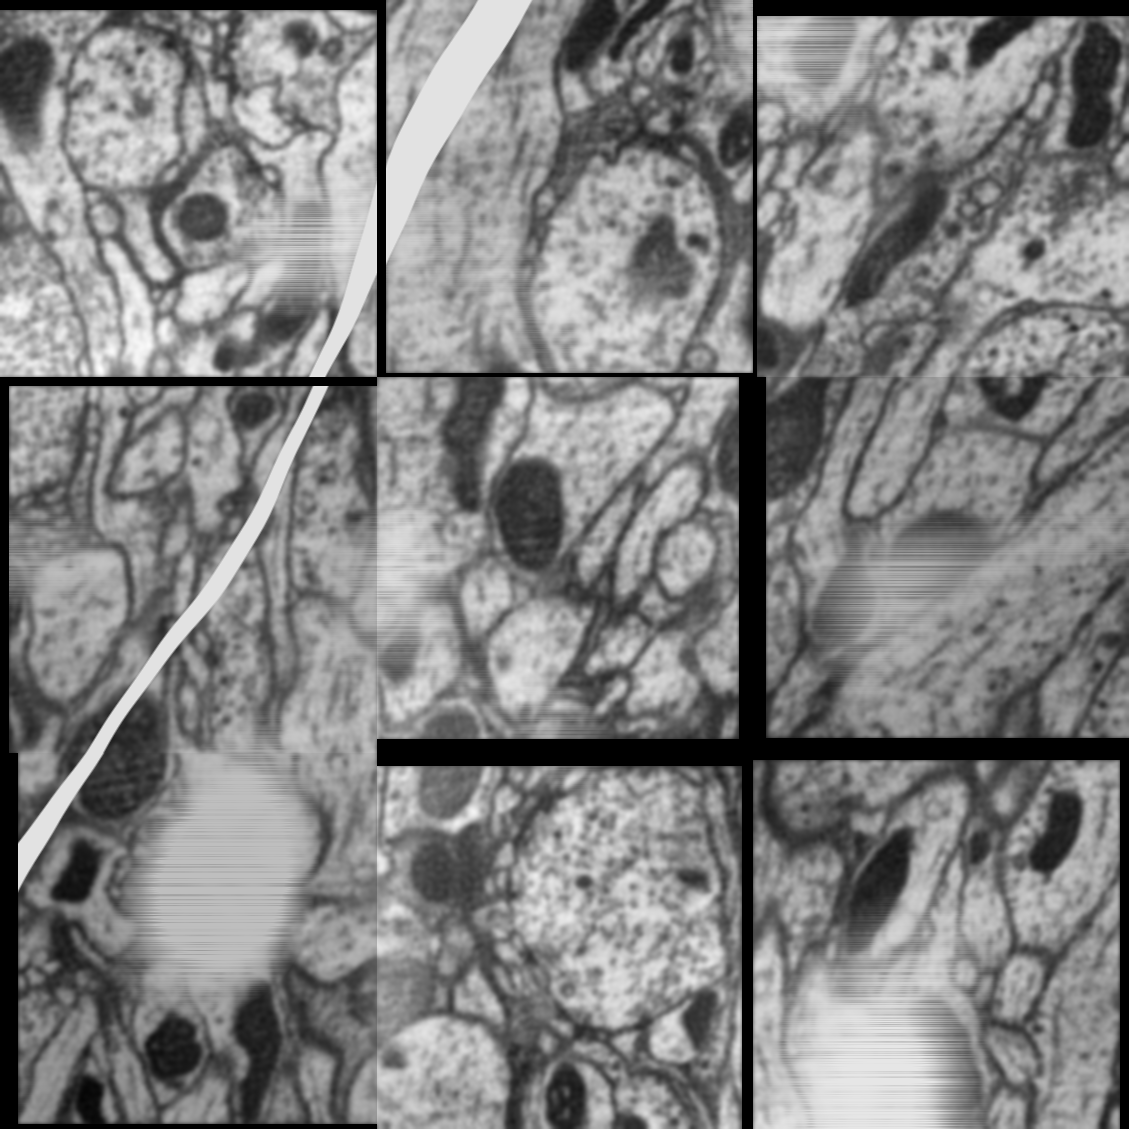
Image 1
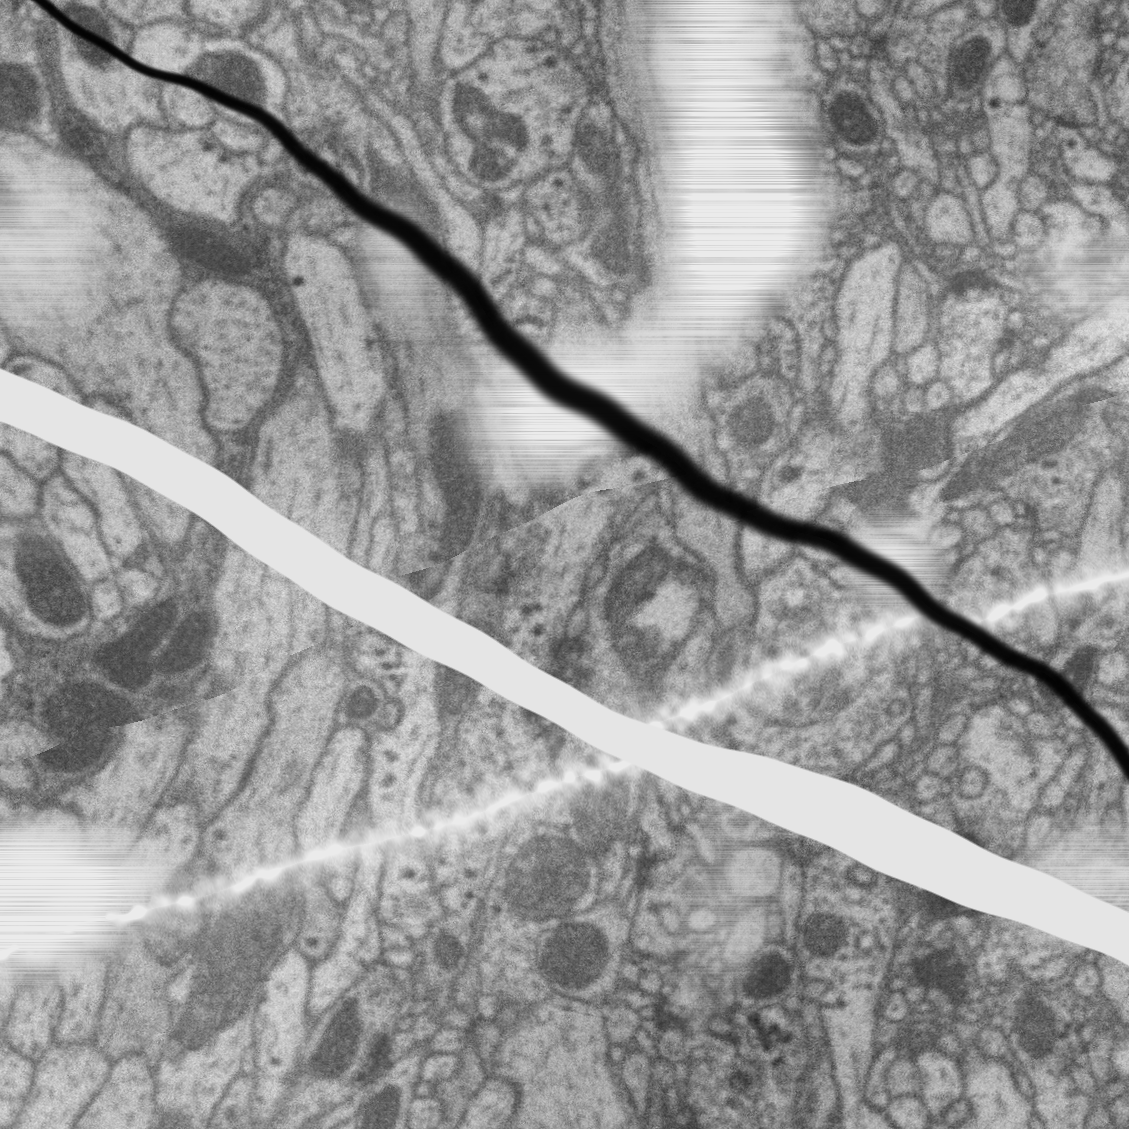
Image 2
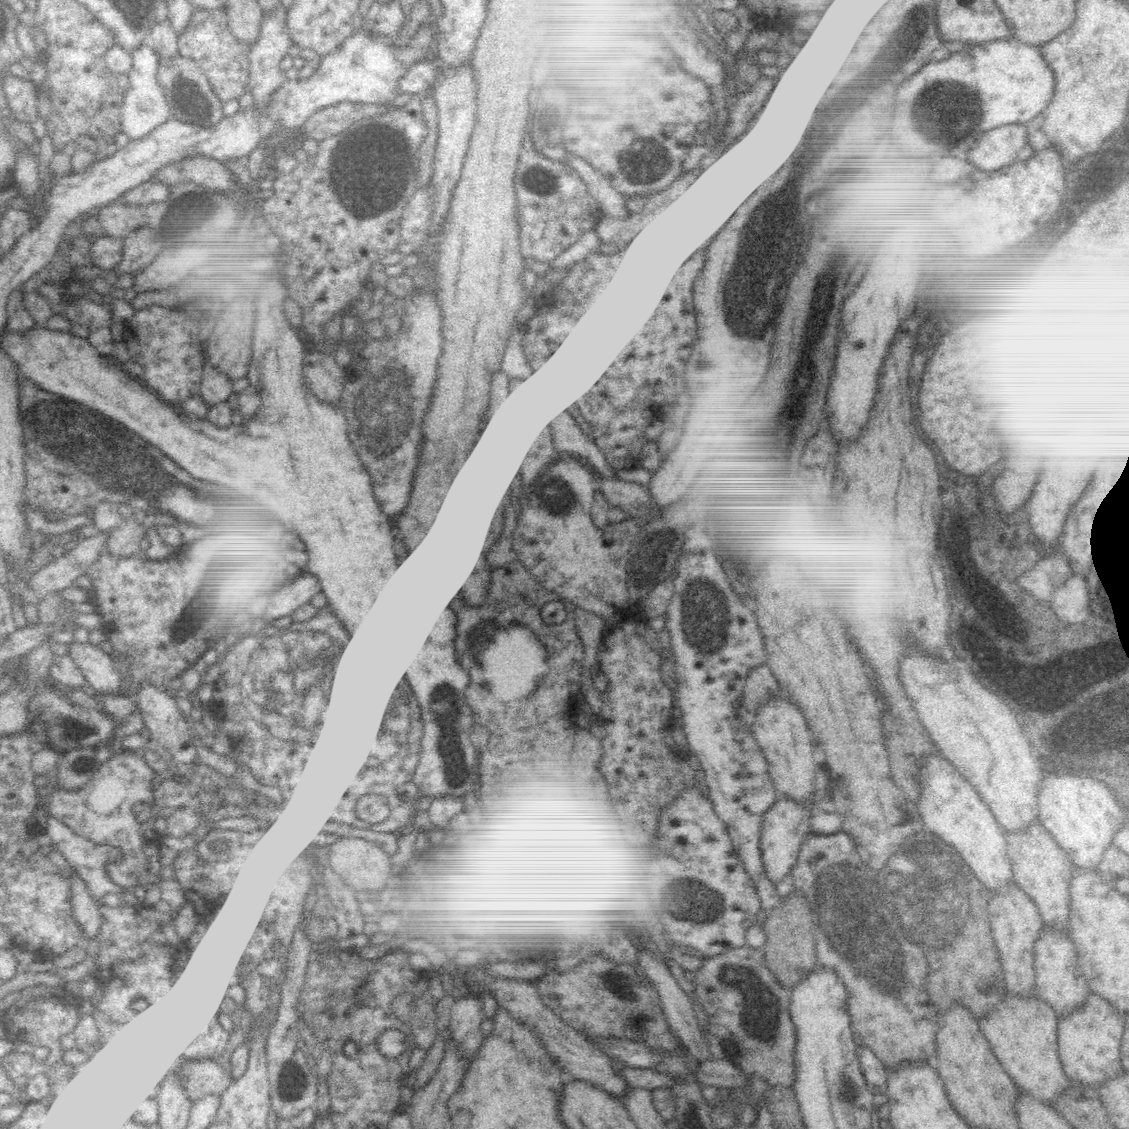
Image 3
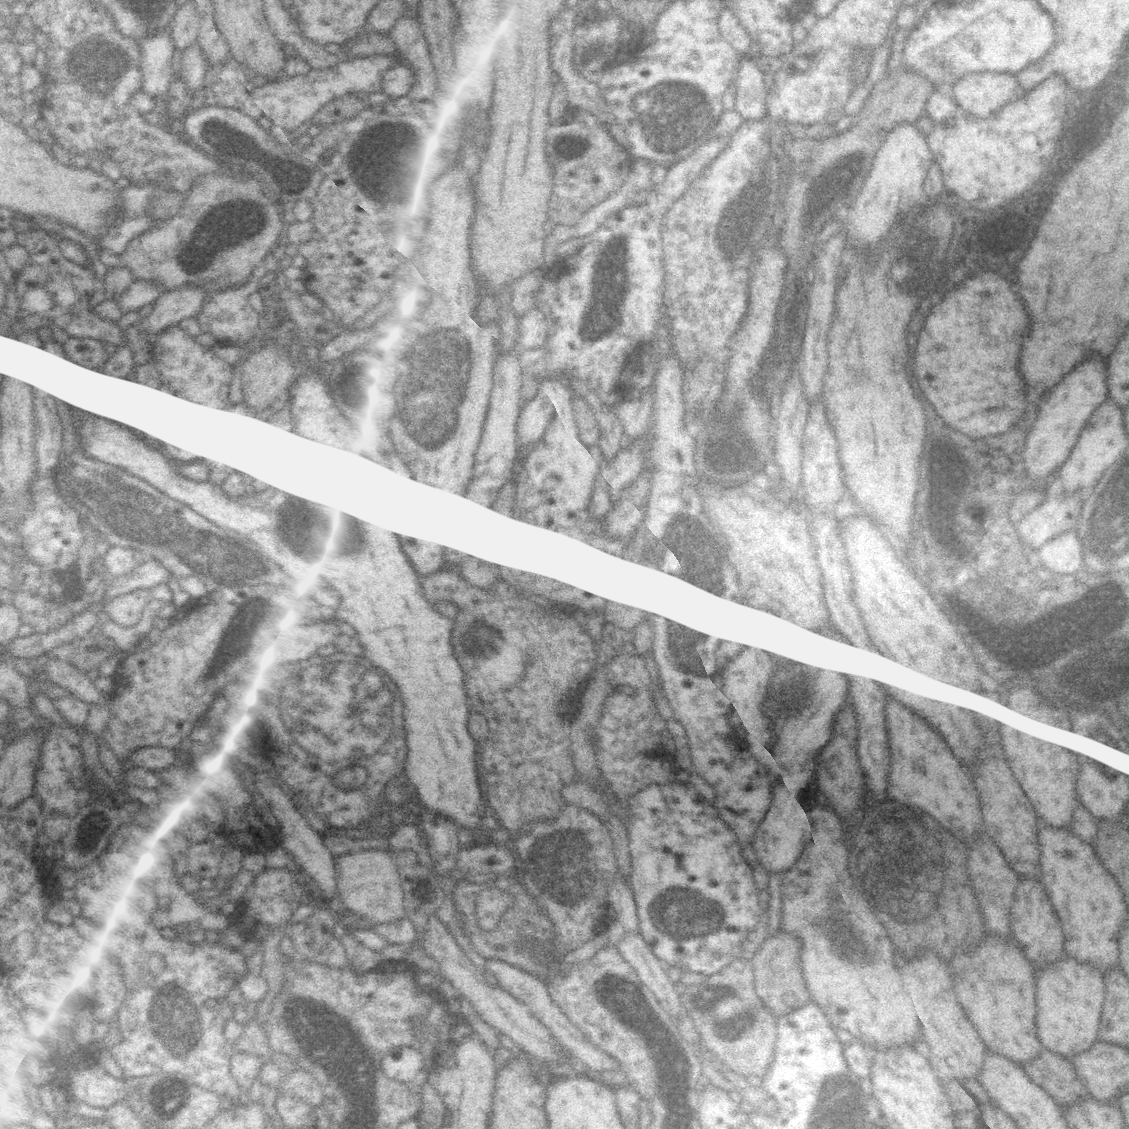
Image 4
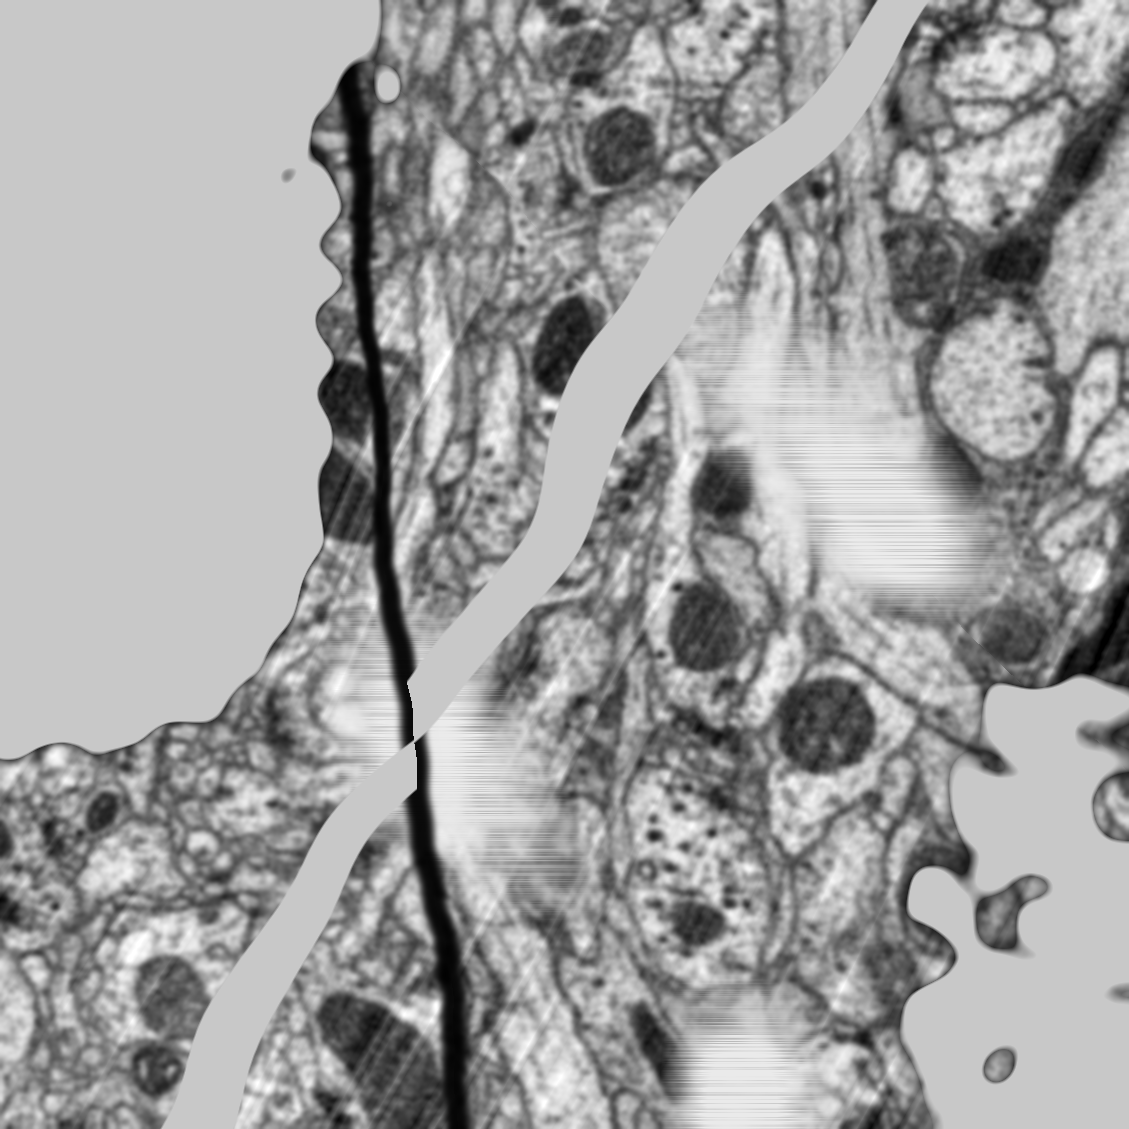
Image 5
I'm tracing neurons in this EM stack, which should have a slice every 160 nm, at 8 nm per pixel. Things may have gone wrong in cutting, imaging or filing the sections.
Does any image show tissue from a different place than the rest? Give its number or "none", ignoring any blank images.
1

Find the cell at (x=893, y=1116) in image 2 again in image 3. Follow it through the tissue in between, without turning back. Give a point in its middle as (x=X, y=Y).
(x=203, y=1113)

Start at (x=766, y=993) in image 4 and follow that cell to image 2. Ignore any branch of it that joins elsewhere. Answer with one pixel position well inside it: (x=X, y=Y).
(x=320, y=919)

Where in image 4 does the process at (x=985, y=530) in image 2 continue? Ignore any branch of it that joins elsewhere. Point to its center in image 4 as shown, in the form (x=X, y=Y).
(x=125, y=611)

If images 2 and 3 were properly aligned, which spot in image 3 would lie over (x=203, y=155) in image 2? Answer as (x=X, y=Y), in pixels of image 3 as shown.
(x=981, y=201)

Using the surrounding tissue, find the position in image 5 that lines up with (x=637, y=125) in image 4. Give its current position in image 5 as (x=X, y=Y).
(x=581, y=152)

